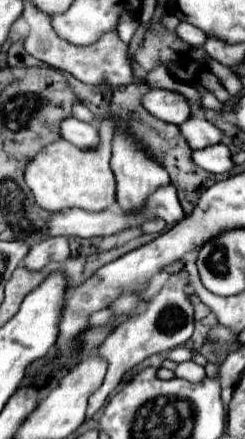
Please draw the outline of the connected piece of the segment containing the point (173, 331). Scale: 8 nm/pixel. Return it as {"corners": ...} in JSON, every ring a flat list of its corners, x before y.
{"corners":[[173,274,167,284,149,300,149,306,143,314,131,316,127,322,119,324,109,338,97,348,99,356,103,360,107,360,107,374,103,384,91,394,89,398,89,406,87,406,87,420,93,418,101,406,105,404,107,396,117,388,119,380,123,378,123,374,127,370,131,370,133,366,137,366,139,362,143,362,145,358,149,358,151,354,159,354,159,352,167,352,179,344,185,344,191,334,193,334,193,306,189,302,189,296,185,292,185,282,187,278,181,278,177,274]]}

